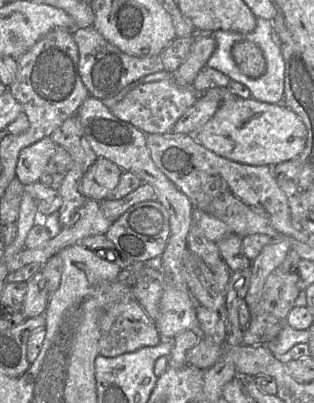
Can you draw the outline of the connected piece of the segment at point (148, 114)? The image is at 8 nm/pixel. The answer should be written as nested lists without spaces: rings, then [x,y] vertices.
[[[171,76],[165,80],[136,86],[110,111],[121,121],[133,125],[146,135],[165,135],[172,131],[178,119],[195,104],[200,95],[192,87],[178,86]]]

